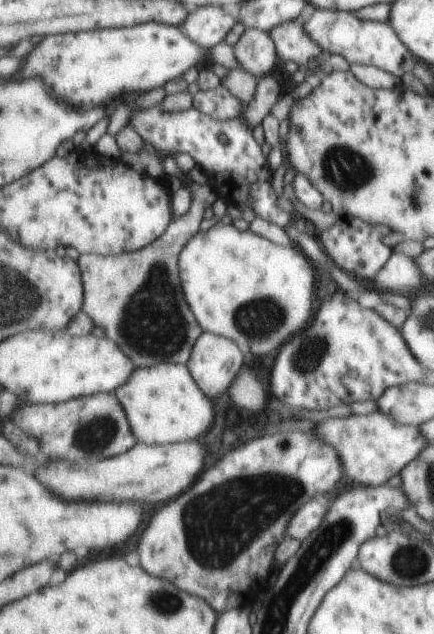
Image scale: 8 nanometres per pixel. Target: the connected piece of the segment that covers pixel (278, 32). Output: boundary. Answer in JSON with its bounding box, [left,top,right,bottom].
[269,21,323,70]

